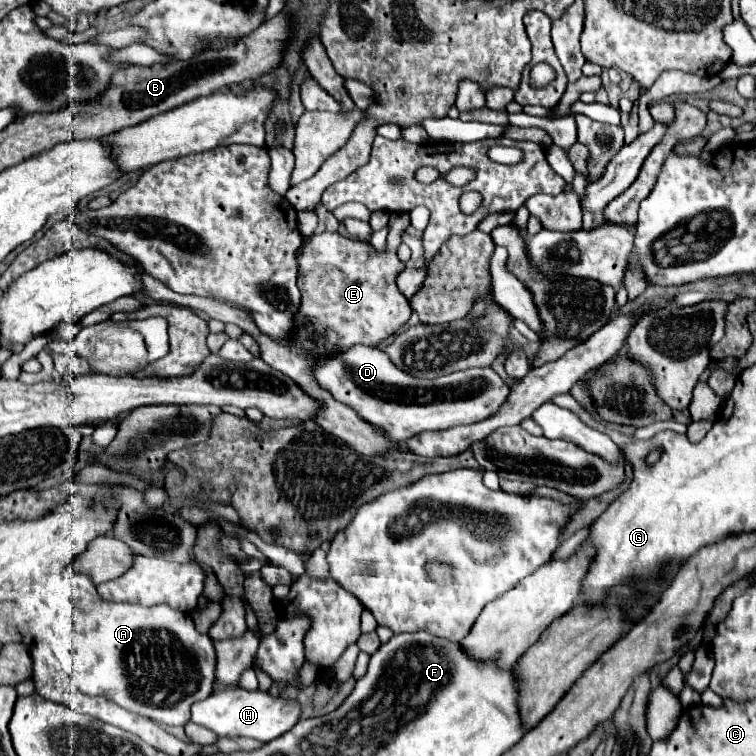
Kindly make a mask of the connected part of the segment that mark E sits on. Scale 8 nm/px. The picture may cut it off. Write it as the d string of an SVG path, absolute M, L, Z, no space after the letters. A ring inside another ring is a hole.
M390 213L388 222L388 241L386 249L378 251L368 241L344 237L340 233L320 233L310 235L308 241L300 247L296 253L298 261L298 287L302 293L302 305L294 317L294 333L290 333L290 339L282 345L274 341L272 337L264 335L256 325L250 313L214 301L214 299L202 299L194 295L180 295L162 285L158 279L150 275L142 275L142 293L148 295L154 301L162 303L176 303L190 309L200 309L208 317L218 319L222 323L234 323L248 335L256 339L260 345L260 359L266 361L272 369L278 369L280 373L292 377L296 385L310 397L314 397L320 403L318 413L314 415L314 421L330 435L340 437L344 443L348 443L352 449L364 455L380 455L394 447L378 429L374 429L370 423L362 421L348 405L342 405L336 401L326 389L322 389L314 377L312 369L320 359L334 357L338 353L344 353L352 345L368 345L378 347L386 337L396 333L408 319L410 319L410 303L404 295L400 295L396 287L396 277L404 269L404 263L396 257L396 249L402 243L402 231L410 225L410 213Z

